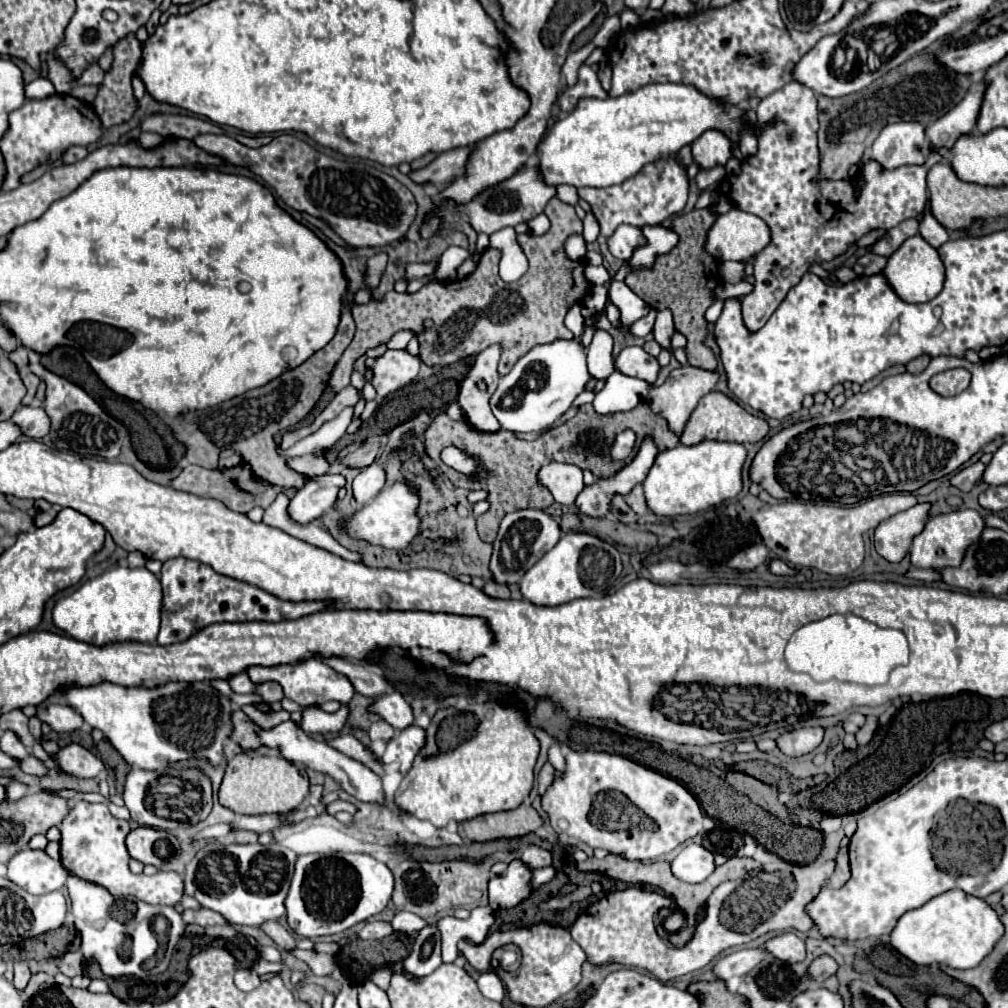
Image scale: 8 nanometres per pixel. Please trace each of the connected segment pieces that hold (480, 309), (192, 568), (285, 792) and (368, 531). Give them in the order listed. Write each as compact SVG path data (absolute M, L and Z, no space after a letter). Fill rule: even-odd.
M551 198L545 206L549 212L551 230L543 236L529 236L521 234L519 242L529 258L529 270L517 282L503 282L497 274L499 264L499 250L487 248L481 254L481 260L475 272L459 282L443 284L427 284L415 294L397 294L389 292L383 300L371 300L369 304L355 306L353 320L357 324L355 338L337 362L331 372L329 390L339 394L343 388L349 386L349 378L353 372L353 364L361 358L369 348L377 348L387 344L391 336L399 330L409 330L417 336L421 346L421 360L427 366L443 368L449 366L465 356L479 354L491 344L501 344L505 352L511 352L511 362L531 350L535 344L553 342L557 338L571 338L573 334L565 326L565 314L573 304L581 304L591 284L585 278L585 264L583 260L571 260L565 252L565 240L573 234L583 232L583 224L575 214L575 208ZM467 312L475 314L475 322L467 330ZM425 320L433 320L433 328L425 328Z
M189 558L167 560L161 568L161 584L163 584L163 608L161 608L161 630L157 636L159 644L183 642L193 632L215 622L251 622L251 620L281 622L321 612L333 606L333 602L281 602L281 598L273 598L273 594L257 586L251 586L247 582L229 576L221 576L211 566Z
M237 754L227 762L219 788L219 802L235 814L277 814L295 810L309 792L309 778L281 756Z
M393 484L391 488L383 488L375 500L363 508L359 508L349 520L347 520L347 530L355 538L363 538L375 546L391 548L391 550L401 550L409 546L409 542L417 536L419 528L419 518L417 518L417 490L409 484Z

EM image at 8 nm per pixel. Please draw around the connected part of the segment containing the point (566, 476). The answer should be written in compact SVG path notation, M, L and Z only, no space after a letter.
M551 462L547 466L543 466L537 474L539 484L549 488L549 492L553 494L557 504L573 504L577 494L581 492L581 478L583 472L581 468L573 466L573 464L559 464L559 462Z

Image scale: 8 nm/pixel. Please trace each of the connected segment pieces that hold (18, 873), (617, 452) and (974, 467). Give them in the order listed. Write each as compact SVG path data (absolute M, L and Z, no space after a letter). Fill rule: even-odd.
M25 848L7 862L7 878L35 896L63 888L67 876L61 860L53 860L45 850Z
M623 430L617 434L613 446L611 446L611 458L613 460L625 460L631 454L631 448L635 444L635 434L631 430Z
M979 460L979 462L975 462L975 464L971 464L971 466L963 468L963 470L959 470L955 476L951 476L951 484L957 486L959 490L967 492L967 490L971 490L975 486L975 482L981 480L983 470L985 470L985 464Z

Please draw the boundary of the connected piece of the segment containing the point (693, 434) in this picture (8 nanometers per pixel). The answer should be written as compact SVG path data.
M709 392L707 396L701 398L697 408L693 410L691 418L685 424L685 430L681 434L681 444L693 446L703 440L725 440L725 442L759 442L767 436L769 426L763 418L757 418L743 410L735 400L725 396L723 392Z

